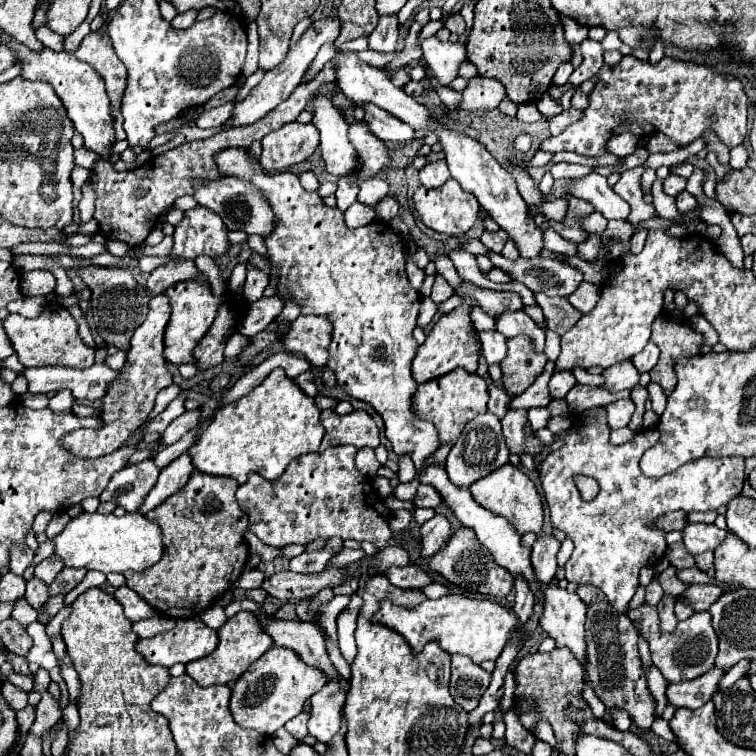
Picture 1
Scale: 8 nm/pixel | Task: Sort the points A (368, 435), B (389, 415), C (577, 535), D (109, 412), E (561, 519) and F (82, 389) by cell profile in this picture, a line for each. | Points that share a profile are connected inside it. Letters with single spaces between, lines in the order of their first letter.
A
B
C E
D
F

